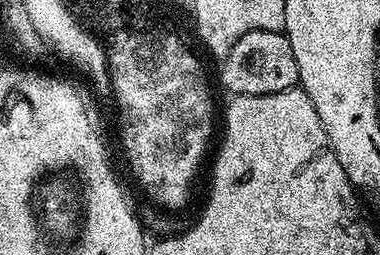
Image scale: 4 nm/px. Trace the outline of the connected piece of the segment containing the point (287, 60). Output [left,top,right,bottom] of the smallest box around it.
[220,30,299,97]

